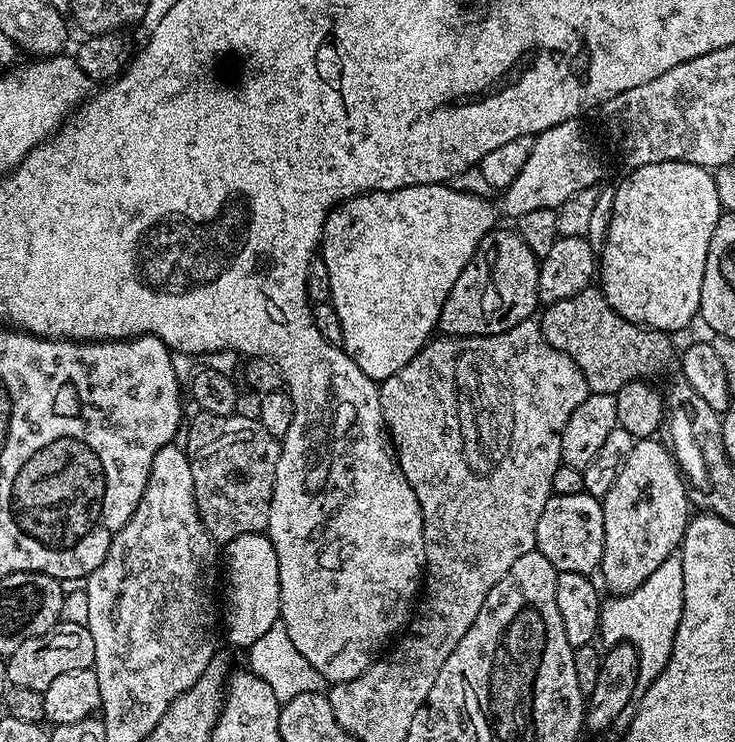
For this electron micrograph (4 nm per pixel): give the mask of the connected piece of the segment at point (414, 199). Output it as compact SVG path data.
M447 183L419 184L399 188L393 192L366 192L363 196L355 196L354 199L346 200L343 204L337 204L326 218L322 259L330 276L330 290L332 291L330 302L336 307L336 313L342 322L342 334L344 335L342 347L350 357L351 363L356 364L358 370L362 370L362 374L366 374L374 381L382 382L398 370L402 370L402 366L406 366L406 362L415 358L421 348L428 343L430 337L437 331L442 306L450 290L454 290L454 282L458 282L458 274L462 274L462 270L472 261L478 242L482 242L484 235L497 227L496 208L490 201L483 200L480 196L471 196L468 192L459 192L458 189L452 187L456 186L449 186Z

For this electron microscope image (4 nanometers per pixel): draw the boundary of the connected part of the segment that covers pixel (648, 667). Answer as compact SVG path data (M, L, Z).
M679 551L672 552L670 558L666 558L666 562L662 562L636 590L621 596L613 595L601 603L599 639L604 639L608 646L623 643L634 646L638 654L637 689L649 688L654 678L666 670L683 609L684 575Z

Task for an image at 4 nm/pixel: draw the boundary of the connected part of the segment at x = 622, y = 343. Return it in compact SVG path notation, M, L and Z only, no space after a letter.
M599 287L583 288L574 298L562 298L562 302L547 305L539 313L538 323L546 342L562 354L569 356L582 370L592 392L611 392L635 380L651 381L668 367L673 367L673 337L656 328L646 328L622 318L606 302Z

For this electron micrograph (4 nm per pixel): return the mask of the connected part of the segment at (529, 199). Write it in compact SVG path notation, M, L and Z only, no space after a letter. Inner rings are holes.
M576 118L564 120L536 136L536 145L534 150L530 150L530 158L526 158L522 174L514 178L509 188L503 189L506 215L518 218L522 214L530 214L530 210L560 208L562 202L566 202L566 198L574 198L578 190L595 188L601 183L600 160L591 142L584 137L580 123Z

